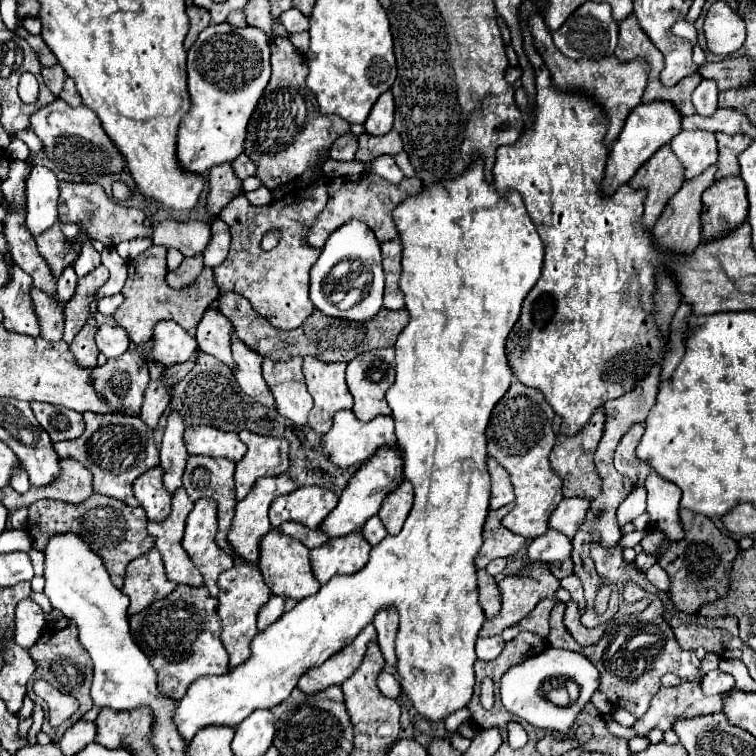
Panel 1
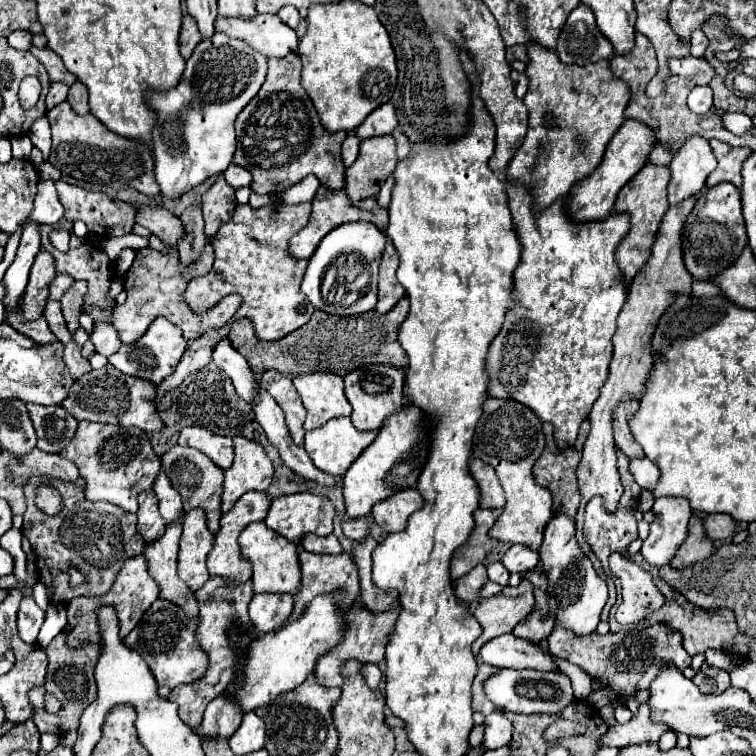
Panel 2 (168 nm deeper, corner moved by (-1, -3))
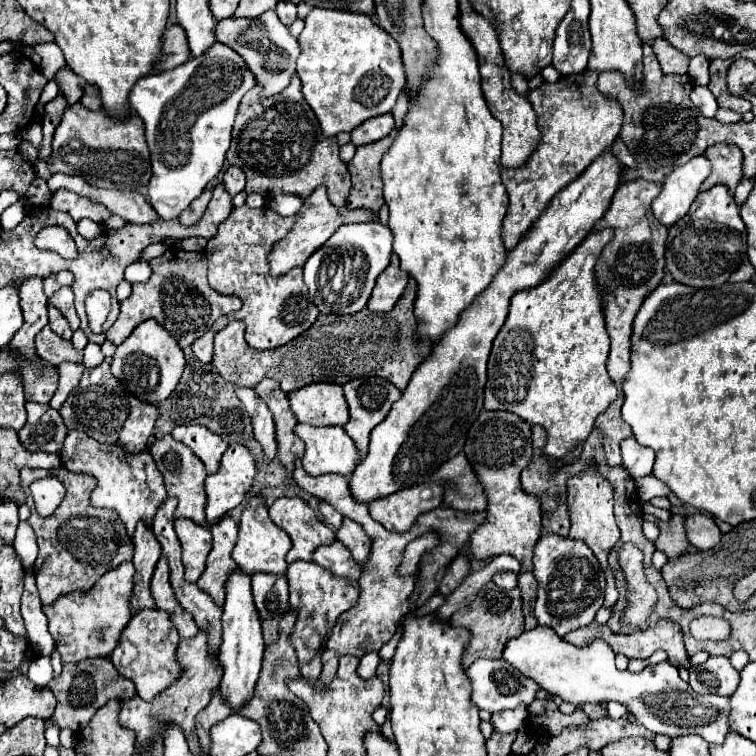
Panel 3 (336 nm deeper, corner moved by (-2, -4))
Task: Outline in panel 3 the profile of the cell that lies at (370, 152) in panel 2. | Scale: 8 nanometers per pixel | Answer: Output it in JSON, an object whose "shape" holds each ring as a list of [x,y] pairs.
{"shape":[[[388,135],[380,141],[360,145],[356,149],[354,159],[348,163],[350,175],[352,175],[352,189],[348,197],[348,207],[368,207],[372,211],[378,211],[384,203],[382,197],[382,177],[380,177],[380,161],[384,153],[390,149],[394,137]]]}

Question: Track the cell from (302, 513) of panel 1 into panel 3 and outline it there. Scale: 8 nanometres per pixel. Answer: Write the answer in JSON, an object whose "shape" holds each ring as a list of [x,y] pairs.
{"shape":[[[280,497],[270,505],[270,519],[292,539],[286,561],[310,561],[312,551],[320,545],[334,543],[334,529],[326,527],[320,515],[300,497]]]}

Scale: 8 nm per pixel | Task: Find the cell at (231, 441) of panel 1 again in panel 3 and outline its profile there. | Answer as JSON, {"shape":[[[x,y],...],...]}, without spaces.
{"shape":[[[180,425],[172,431],[172,437],[188,445],[194,451],[194,455],[206,465],[208,473],[218,471],[220,459],[228,449],[228,443],[224,443],[218,435],[214,435],[202,425]]]}

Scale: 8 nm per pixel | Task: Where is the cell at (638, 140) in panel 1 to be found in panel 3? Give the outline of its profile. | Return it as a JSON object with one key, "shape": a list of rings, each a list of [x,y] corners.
{"shape":[[[604,151],[576,181],[566,185],[538,217],[532,229],[508,253],[506,267],[498,271],[494,283],[478,297],[474,309],[464,311],[462,319],[450,329],[432,355],[414,371],[402,397],[392,405],[386,419],[370,435],[368,455],[358,463],[350,477],[350,491],[358,503],[396,493],[412,485],[430,483],[432,473],[450,457],[462,451],[466,433],[484,401],[486,361],[492,341],[506,321],[510,297],[526,287],[538,285],[602,219],[622,181],[624,165],[614,151]]]}

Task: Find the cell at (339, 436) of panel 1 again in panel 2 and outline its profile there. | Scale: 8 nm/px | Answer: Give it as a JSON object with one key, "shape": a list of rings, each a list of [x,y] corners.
{"shape":[[[333,418],[325,426],[305,432],[305,450],[313,464],[331,476],[343,476],[377,432],[359,432],[349,418]]]}

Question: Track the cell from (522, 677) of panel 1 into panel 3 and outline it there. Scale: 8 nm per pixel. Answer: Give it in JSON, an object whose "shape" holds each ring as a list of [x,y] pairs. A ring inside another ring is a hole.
{"shape":[[[478,659],[468,667],[466,673],[472,681],[472,701],[476,703],[478,709],[484,709],[490,713],[514,709],[518,705],[530,705],[536,699],[536,693],[540,691],[538,683],[514,671],[514,667],[510,667],[510,663],[506,663],[504,659]],[[516,679],[518,679],[518,687],[516,687]]]}

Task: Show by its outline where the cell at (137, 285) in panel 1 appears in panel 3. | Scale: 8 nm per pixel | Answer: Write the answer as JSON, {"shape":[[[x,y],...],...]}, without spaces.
{"shape":[[[168,249],[164,255],[152,259],[150,267],[152,277],[146,283],[132,285],[132,295],[120,303],[120,315],[116,323],[106,331],[106,339],[112,341],[114,345],[120,345],[124,339],[128,339],[130,333],[142,321],[156,319],[162,327],[166,327],[178,337],[178,343],[182,347],[188,347],[196,341],[196,337],[202,337],[218,317],[238,311],[242,307],[242,299],[234,295],[218,295],[208,285],[206,281],[208,261],[204,253]]]}

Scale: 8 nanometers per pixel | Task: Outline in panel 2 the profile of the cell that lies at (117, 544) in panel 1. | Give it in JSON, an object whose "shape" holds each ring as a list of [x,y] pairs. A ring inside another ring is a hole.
{"shape":[[[31,477],[28,482],[25,482],[25,498],[27,498],[27,512],[23,516],[23,534],[29,538],[31,546],[33,546],[33,552],[37,556],[37,562],[39,562],[39,580],[47,586],[47,596],[51,602],[69,602],[71,598],[75,596],[103,596],[109,592],[117,572],[121,570],[121,566],[133,558],[133,556],[139,556],[143,554],[145,550],[145,542],[141,538],[141,534],[137,532],[135,524],[137,524],[137,518],[135,514],[129,514],[113,504],[107,504],[107,502],[89,502],[85,499],[84,495],[85,481],[82,477],[76,482],[61,482],[57,478],[48,477]],[[44,482],[55,486],[61,496],[63,496],[63,502],[65,502],[65,508],[61,510],[61,514],[57,516],[45,516],[43,512],[37,510],[35,506],[35,486]],[[69,568],[75,568],[75,570],[81,570],[85,574],[85,582],[81,586],[71,586],[69,582]]]}

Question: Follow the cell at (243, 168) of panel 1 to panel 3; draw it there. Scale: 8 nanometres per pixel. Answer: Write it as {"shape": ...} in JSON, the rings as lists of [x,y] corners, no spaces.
{"shape":[[[228,167],[228,171],[224,173],[224,187],[230,195],[236,195],[240,191],[244,191],[244,183],[246,183],[246,175],[242,169],[238,167]]]}

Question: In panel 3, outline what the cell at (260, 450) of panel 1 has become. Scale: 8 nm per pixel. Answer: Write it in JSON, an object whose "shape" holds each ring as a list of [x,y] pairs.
{"shape":[[[234,443],[222,457],[222,469],[206,477],[206,521],[214,523],[228,511],[238,507],[252,489],[256,477],[256,461],[250,451]]]}

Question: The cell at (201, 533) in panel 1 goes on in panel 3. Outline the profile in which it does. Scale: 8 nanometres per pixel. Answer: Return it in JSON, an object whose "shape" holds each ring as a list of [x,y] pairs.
{"shape":[[[176,519],[174,529],[182,543],[182,563],[186,569],[186,581],[196,583],[204,571],[204,563],[212,547],[212,535],[206,527],[200,527],[190,519]]]}

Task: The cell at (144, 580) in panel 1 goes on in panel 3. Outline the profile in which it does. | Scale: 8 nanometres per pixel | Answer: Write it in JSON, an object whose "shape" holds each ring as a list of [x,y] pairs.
{"shape":[[[122,563],[102,575],[98,583],[86,591],[74,591],[66,597],[60,597],[54,605],[44,607],[44,613],[48,617],[48,629],[56,641],[56,649],[62,655],[62,663],[78,663],[86,657],[108,657],[134,617],[134,611],[130,607],[134,595],[134,565]]]}

